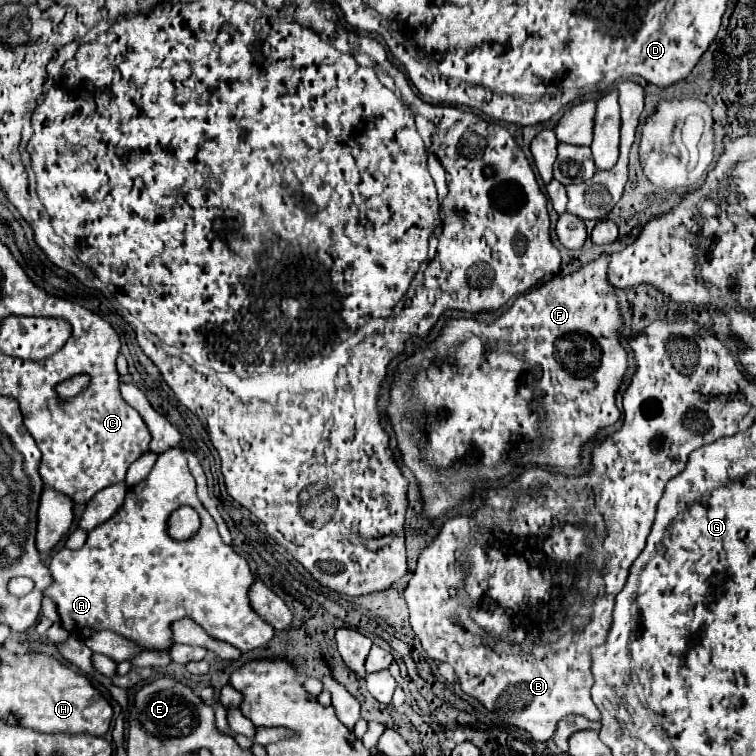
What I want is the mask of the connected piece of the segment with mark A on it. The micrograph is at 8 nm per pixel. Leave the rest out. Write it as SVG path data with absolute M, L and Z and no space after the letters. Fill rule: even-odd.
M180 449L166 451L162 457L156 459L148 477L128 489L126 501L120 511L88 533L86 545L82 549L72 551L62 547L60 551L56 551L50 561L50 573L54 577L54 583L44 591L44 595L52 597L52 601L56 603L62 627L70 635L82 639L90 637L96 631L110 629L122 637L134 639L146 649L164 651L168 649L170 625L180 617L190 617L199 622L214 639L230 643L246 653L256 647L264 647L276 633L274 627L270 627L252 611L248 589L256 579L250 573L246 559L242 559L230 545L222 543L214 519L196 497L196 483ZM182 505L190 505L200 515L200 529L188 541L176 541L166 531L166 521L170 513Z

